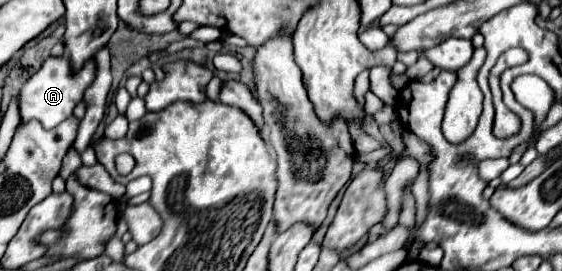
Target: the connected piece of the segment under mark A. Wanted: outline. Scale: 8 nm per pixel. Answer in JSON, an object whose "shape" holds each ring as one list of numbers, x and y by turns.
{"shape":[[66,55,48,57,44,61,44,67,40,67,40,71,36,71,36,75,32,75,20,91,20,117,22,117,22,121,38,119,44,125,44,129,56,127,58,123,62,123,64,119,68,119,72,115,76,103,84,97,84,91,96,79,96,73,98,73,96,59,88,59,80,69,74,71,70,57,66,57]]}

